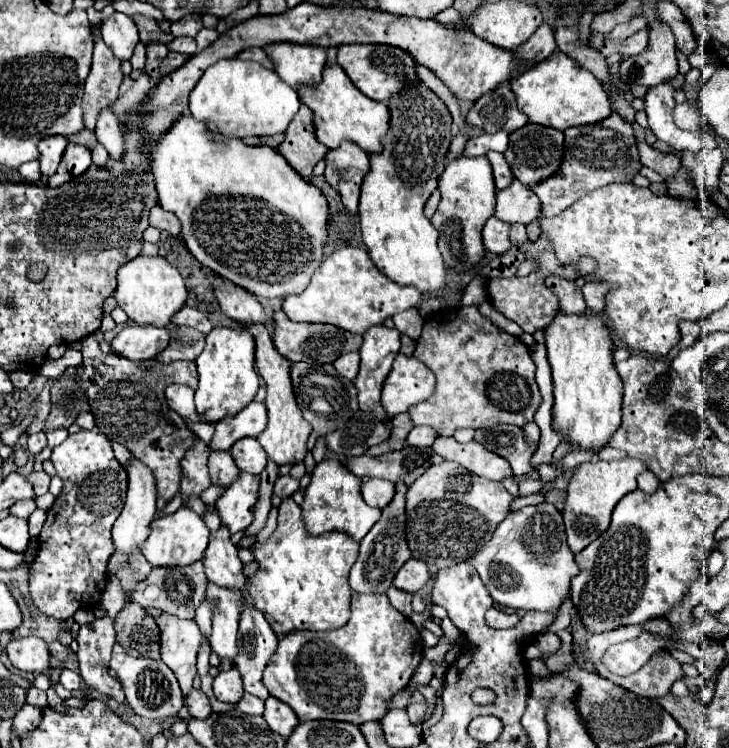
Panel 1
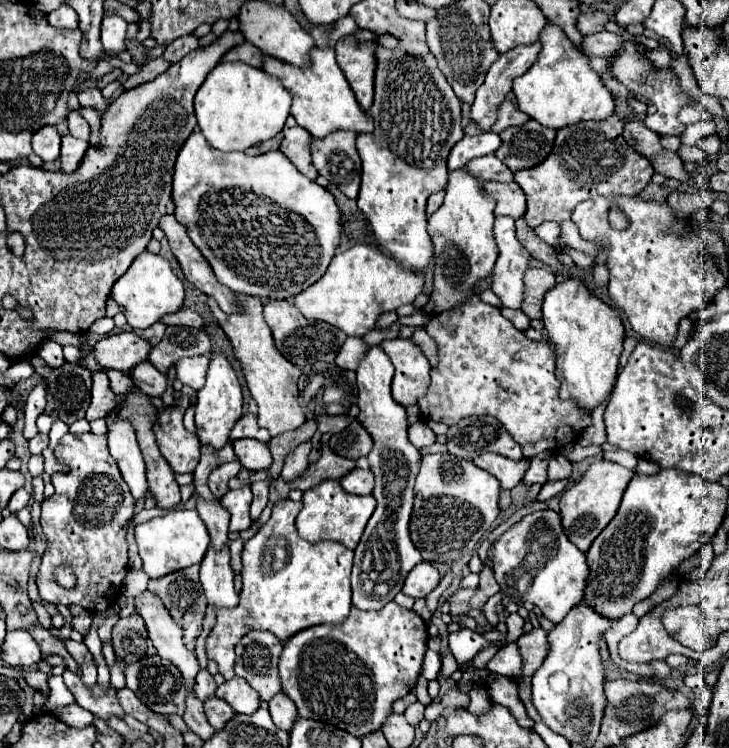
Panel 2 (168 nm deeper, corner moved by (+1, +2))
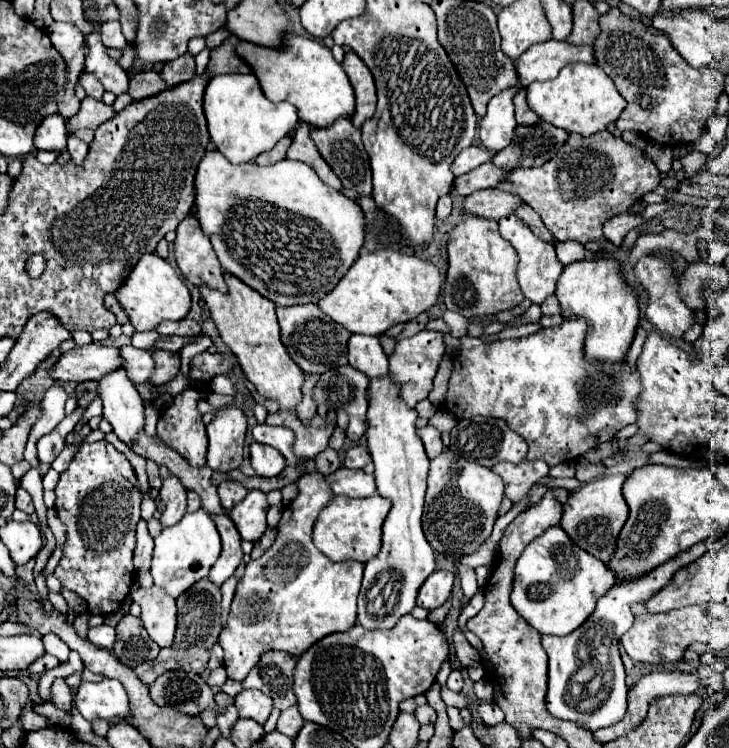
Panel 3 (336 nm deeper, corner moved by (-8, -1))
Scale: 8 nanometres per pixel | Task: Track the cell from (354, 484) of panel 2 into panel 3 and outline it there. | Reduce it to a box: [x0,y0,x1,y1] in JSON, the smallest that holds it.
[324,468,376,498]

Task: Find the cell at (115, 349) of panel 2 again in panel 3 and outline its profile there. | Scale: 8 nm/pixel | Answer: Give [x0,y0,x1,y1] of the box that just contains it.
[48,346,124,382]

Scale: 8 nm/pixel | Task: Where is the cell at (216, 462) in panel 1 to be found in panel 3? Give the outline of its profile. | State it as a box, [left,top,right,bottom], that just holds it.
[218,482,248,510]

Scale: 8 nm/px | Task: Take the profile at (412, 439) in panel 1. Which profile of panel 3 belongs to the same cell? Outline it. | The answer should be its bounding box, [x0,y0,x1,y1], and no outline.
[418,426,444,458]

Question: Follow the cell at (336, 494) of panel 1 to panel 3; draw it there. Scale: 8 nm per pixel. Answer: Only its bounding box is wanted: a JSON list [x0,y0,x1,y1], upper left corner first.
[314,494,390,564]

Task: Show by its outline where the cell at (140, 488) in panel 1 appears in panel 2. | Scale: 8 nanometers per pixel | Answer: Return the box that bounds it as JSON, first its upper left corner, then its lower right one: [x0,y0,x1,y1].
[107,413,149,501]

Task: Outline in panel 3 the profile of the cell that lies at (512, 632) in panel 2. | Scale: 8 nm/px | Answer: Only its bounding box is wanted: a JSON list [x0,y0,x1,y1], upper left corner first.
[542,540,712,732]

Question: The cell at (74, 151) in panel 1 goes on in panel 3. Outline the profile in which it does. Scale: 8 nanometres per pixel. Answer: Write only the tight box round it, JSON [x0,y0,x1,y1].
[66,134,88,164]

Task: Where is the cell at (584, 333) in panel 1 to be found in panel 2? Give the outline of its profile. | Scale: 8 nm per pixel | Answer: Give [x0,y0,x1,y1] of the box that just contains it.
[543,277,623,413]

